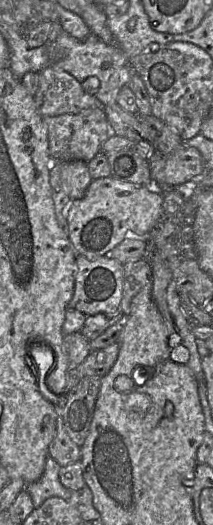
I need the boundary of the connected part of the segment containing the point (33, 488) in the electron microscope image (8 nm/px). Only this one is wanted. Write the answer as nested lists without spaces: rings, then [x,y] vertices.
[[[48,455],[42,476],[38,480],[26,484],[25,489],[31,496],[34,508],[39,507],[50,497],[60,497],[65,500],[70,500],[70,493],[72,491],[65,488],[60,482],[60,468],[59,464]]]

